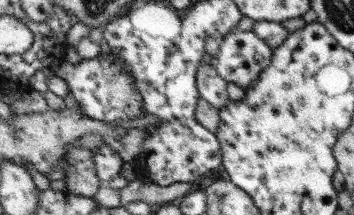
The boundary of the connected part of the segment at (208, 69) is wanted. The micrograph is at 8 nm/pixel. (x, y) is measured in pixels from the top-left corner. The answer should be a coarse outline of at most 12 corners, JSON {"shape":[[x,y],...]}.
{"shape":[[203,61],[196,88],[215,108],[229,104],[228,83]]}

